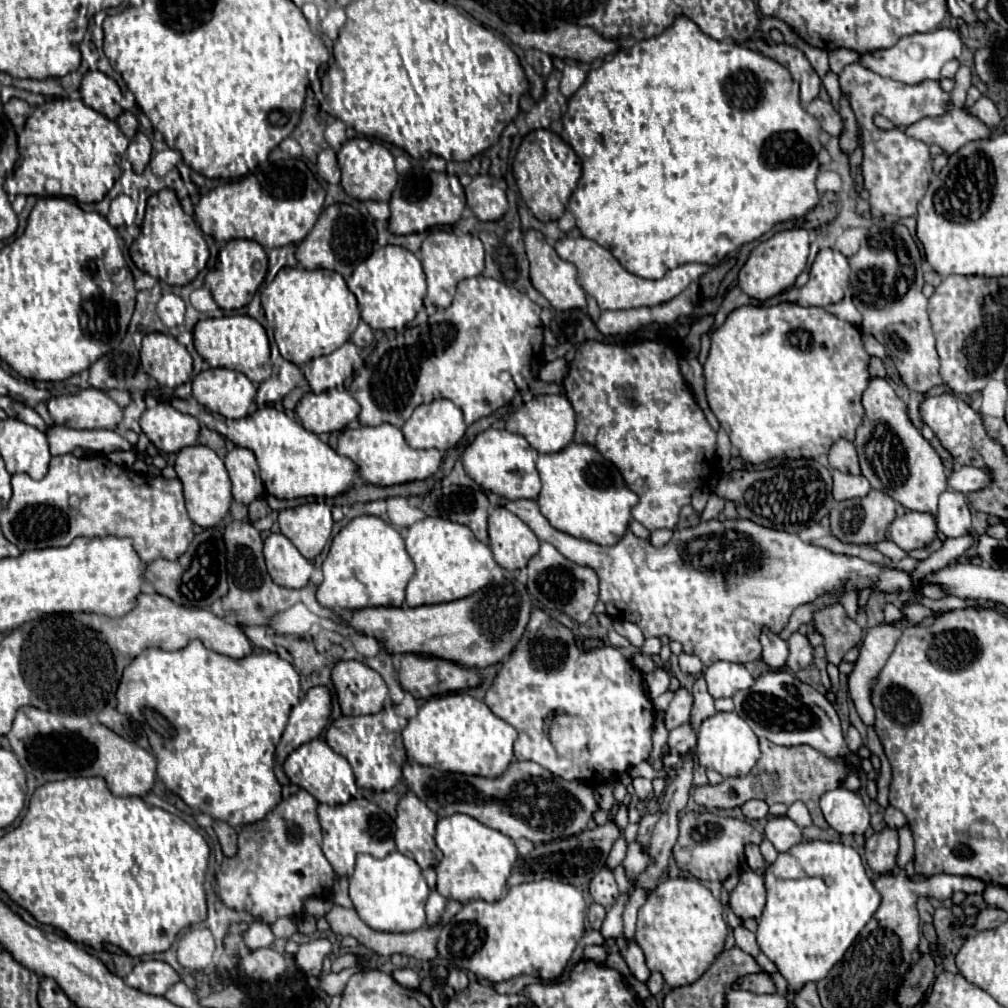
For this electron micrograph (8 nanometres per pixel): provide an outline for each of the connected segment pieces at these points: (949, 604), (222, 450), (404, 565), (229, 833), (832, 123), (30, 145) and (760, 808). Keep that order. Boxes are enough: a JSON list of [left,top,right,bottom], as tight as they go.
[[920,597,966,611],[198,427,226,459],[316,515,414,611],[214,821,238,857],[806,97,842,137],[5,99,129,203],[742,799,768,821]]

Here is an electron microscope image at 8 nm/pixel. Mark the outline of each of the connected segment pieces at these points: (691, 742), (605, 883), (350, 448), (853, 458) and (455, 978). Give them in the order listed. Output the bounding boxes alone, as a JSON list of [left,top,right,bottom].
[[668,723,698,755],[590,867,620,907],[338,423,442,487],[828,439,860,475],[446,969,468,991]]

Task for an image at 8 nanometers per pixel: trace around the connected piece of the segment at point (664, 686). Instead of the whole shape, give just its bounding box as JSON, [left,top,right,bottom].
[644,667,670,699]

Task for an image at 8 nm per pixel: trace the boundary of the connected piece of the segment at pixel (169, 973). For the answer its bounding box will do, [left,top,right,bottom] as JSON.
[126,961,180,995]

